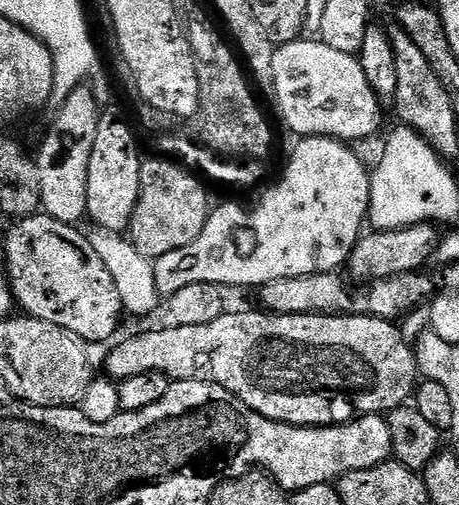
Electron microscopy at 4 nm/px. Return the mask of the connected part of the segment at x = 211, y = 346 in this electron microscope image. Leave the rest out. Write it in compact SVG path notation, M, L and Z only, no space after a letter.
M233 311L219 316L215 321L207 325L168 325L162 331L145 331L142 335L133 335L125 339L105 359L104 374L114 381L124 381L133 377L139 377L143 373L163 373L170 381L182 379L198 379L215 385L223 385L227 393L239 397L243 405L247 405L255 413L267 417L276 423L289 423L292 427L328 427L334 422L333 407L345 407L350 403L361 415L381 415L388 413L397 407L404 407L410 402L415 388L419 382L417 369L417 357L414 348L405 340L403 332L397 328L396 322L387 319L377 319L374 315L364 313L338 313L336 315L274 315L257 311Z

